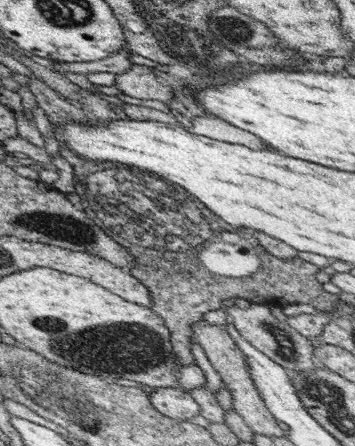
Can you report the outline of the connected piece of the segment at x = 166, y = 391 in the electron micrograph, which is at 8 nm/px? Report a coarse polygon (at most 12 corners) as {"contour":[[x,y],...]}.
{"contour":[[179,387],[154,388],[148,397],[175,421],[200,414],[199,404]]}

